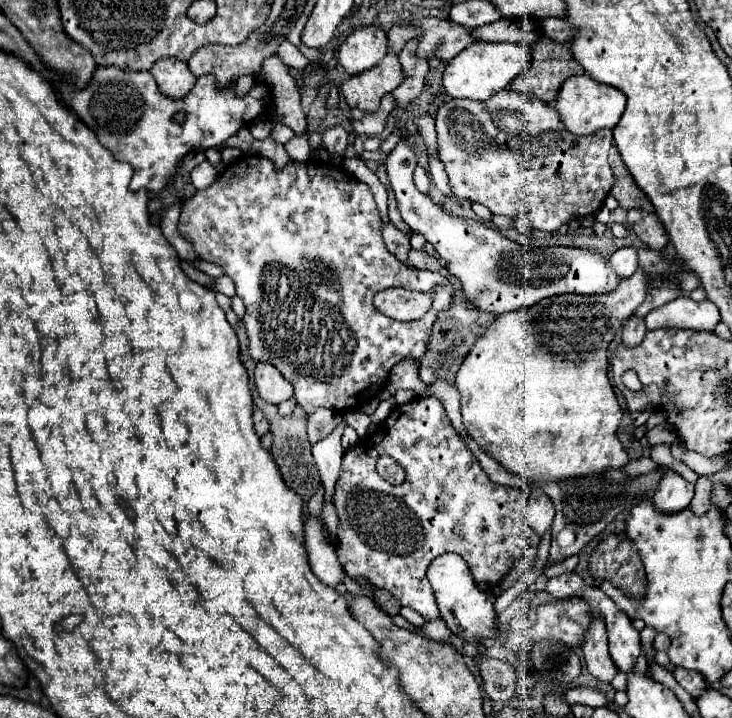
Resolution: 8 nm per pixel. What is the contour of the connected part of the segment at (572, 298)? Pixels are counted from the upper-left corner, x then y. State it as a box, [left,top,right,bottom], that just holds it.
[456,268,648,484]

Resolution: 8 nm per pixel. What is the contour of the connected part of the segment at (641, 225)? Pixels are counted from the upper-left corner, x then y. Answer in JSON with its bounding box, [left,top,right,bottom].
[626,210,668,250]

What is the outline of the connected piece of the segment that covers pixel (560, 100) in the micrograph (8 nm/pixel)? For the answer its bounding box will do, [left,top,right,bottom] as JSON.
[556,74,626,136]

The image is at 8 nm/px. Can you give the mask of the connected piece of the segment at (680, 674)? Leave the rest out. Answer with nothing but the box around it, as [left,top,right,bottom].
[674,668,708,698]

